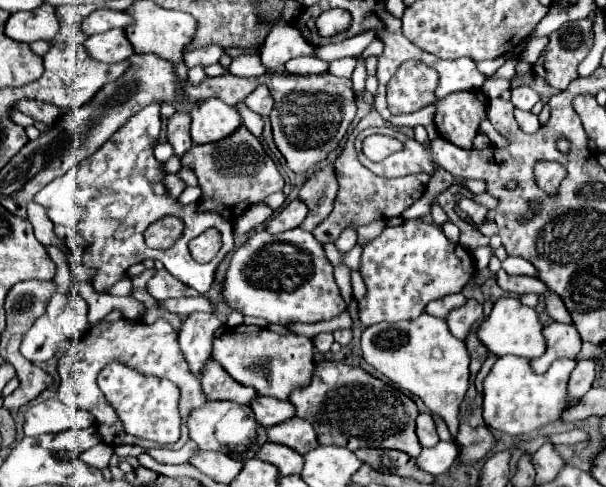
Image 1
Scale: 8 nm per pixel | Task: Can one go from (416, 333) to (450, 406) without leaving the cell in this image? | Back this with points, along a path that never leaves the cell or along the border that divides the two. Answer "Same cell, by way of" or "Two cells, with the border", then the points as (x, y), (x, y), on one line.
Same cell, by way of (445, 401)

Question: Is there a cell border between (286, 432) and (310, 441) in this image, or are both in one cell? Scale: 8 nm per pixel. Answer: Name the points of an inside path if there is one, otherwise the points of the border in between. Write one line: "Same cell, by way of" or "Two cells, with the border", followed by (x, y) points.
Same cell, by way of (303, 428)

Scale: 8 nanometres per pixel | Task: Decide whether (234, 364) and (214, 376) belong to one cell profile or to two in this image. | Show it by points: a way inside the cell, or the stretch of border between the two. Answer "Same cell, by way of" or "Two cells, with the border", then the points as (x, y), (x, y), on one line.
Two cells, with the border (213, 359), (236, 382), (254, 388), (258, 396)

